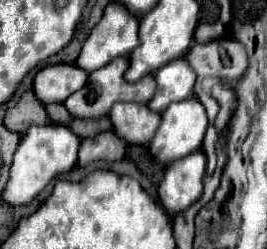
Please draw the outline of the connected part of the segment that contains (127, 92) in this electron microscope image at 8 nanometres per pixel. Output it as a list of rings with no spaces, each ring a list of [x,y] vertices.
[[[115,58],[107,66],[103,66],[101,70],[91,72],[87,84],[65,100],[65,106],[71,112],[71,116],[75,116],[75,118],[107,116],[115,102],[141,102],[141,104],[147,104],[151,100],[151,96],[155,94],[155,78],[153,76],[143,76],[139,82],[129,84],[129,82],[123,80],[123,74],[125,74],[127,66],[129,66],[127,58]]]

